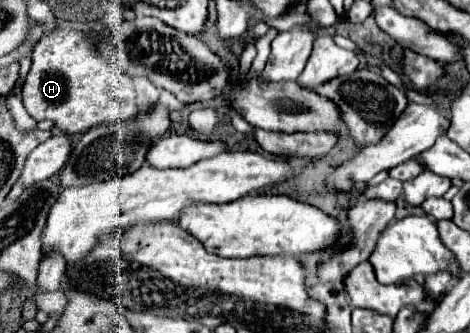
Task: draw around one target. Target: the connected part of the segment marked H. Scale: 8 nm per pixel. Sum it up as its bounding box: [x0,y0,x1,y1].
[23,27,159,135]

